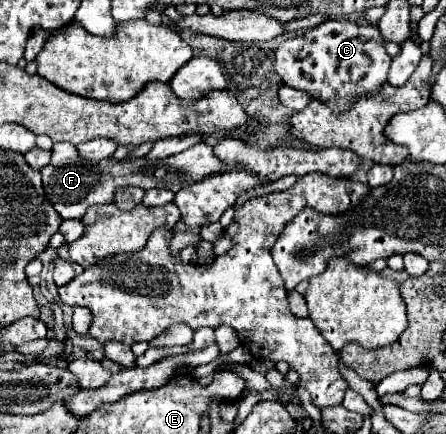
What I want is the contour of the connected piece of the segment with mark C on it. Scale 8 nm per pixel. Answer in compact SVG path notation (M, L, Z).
M325 19L303 35L279 43L275 51L275 73L285 85L309 93L313 99L327 103L335 115L341 115L353 107L355 99L379 93L383 85L387 85L391 61L377 25Z

